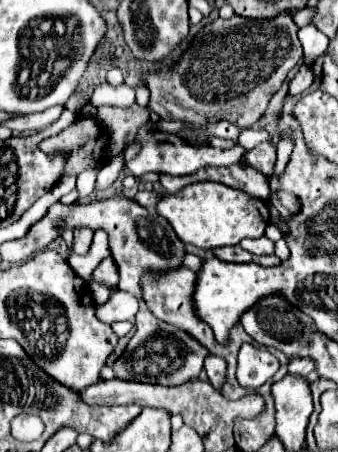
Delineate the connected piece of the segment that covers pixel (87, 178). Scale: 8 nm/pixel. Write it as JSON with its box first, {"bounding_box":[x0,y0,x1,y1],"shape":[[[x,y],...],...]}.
{"bounding_box":[74,168,100,204],"shape":[[[96,168],[96,170],[86,170],[86,172],[82,172],[82,174],[78,176],[78,180],[76,180],[76,190],[80,192],[80,196],[78,196],[78,200],[76,200],[74,204],[80,204],[80,200],[84,200],[88,194],[92,194],[92,190],[94,190],[94,180],[96,180],[98,170],[100,170],[100,168]]]}

